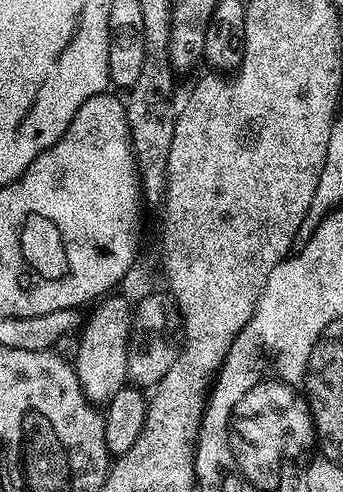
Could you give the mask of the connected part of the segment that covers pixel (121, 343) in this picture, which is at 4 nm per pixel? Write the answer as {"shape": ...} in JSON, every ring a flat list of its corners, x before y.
{"shape":[[108,296,95,307,96,312,83,323,79,331,78,352,74,359,74,369,78,384,85,397,92,404,106,404,128,382,128,333,132,331,133,307,124,298]]}

